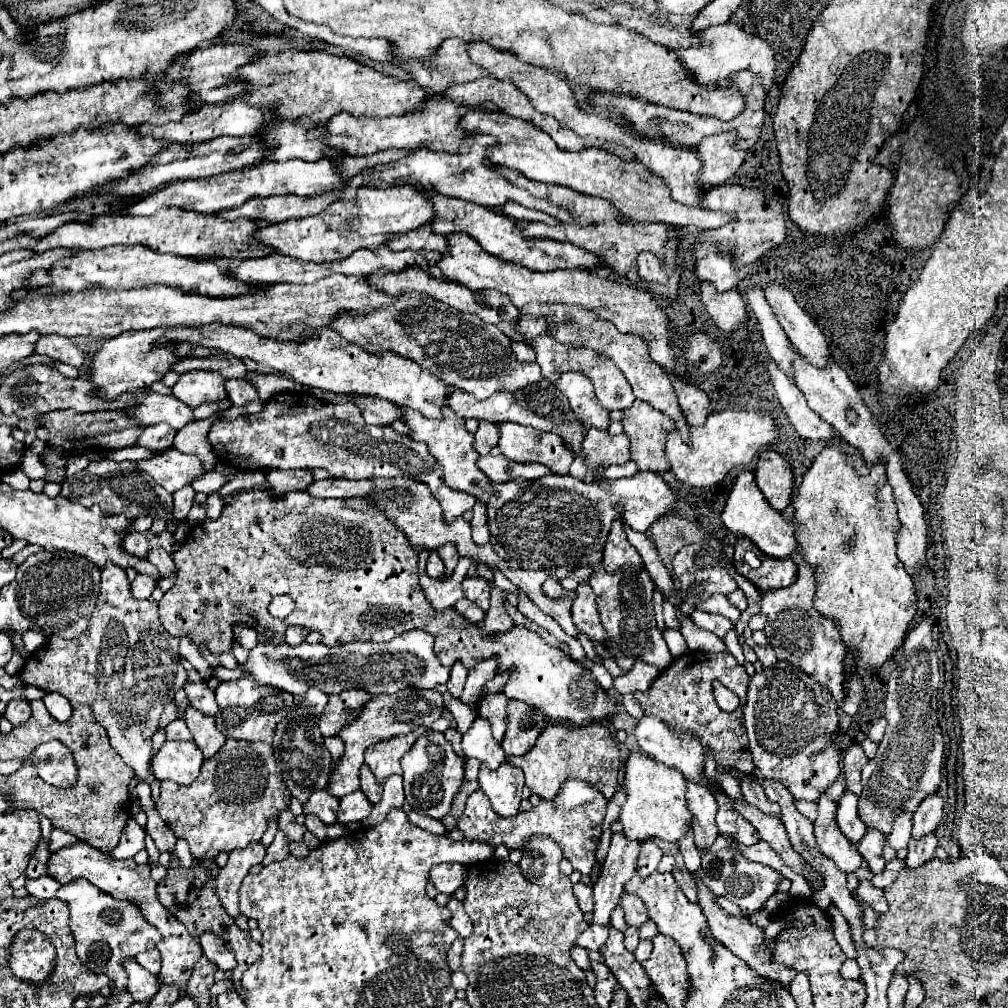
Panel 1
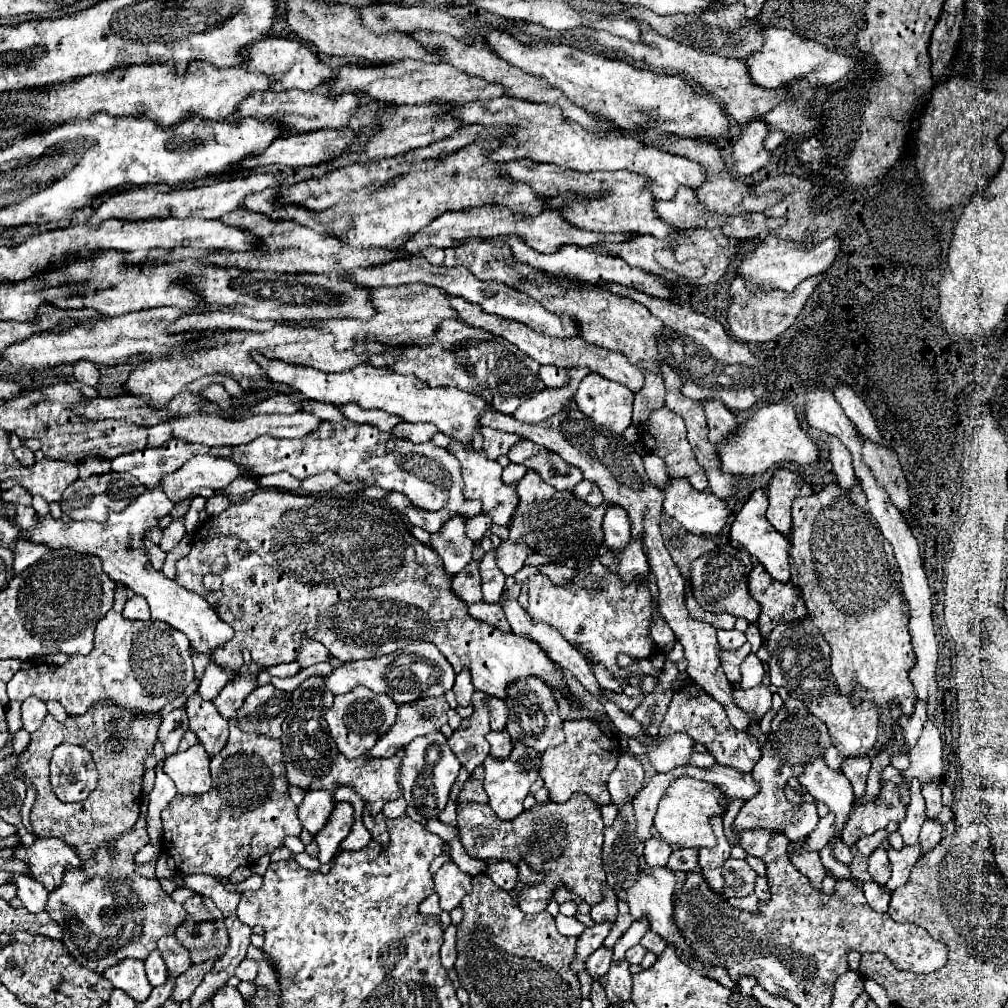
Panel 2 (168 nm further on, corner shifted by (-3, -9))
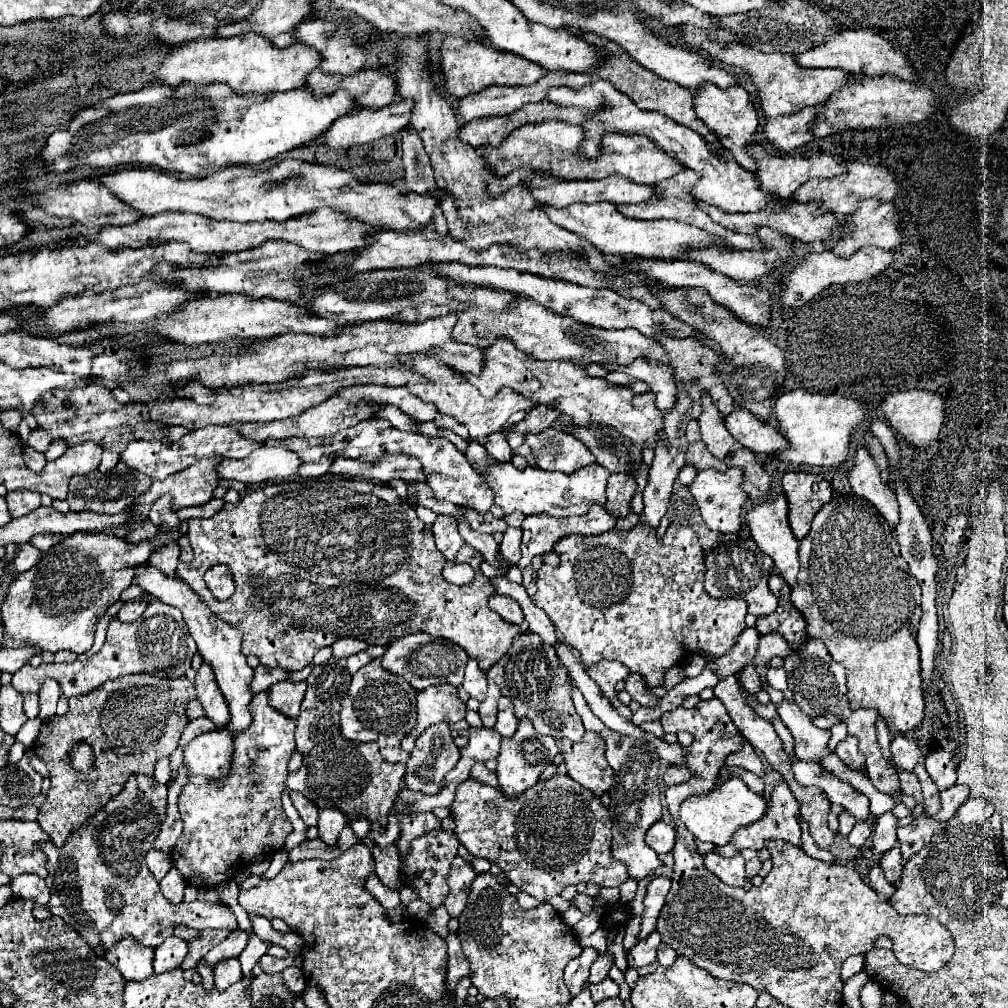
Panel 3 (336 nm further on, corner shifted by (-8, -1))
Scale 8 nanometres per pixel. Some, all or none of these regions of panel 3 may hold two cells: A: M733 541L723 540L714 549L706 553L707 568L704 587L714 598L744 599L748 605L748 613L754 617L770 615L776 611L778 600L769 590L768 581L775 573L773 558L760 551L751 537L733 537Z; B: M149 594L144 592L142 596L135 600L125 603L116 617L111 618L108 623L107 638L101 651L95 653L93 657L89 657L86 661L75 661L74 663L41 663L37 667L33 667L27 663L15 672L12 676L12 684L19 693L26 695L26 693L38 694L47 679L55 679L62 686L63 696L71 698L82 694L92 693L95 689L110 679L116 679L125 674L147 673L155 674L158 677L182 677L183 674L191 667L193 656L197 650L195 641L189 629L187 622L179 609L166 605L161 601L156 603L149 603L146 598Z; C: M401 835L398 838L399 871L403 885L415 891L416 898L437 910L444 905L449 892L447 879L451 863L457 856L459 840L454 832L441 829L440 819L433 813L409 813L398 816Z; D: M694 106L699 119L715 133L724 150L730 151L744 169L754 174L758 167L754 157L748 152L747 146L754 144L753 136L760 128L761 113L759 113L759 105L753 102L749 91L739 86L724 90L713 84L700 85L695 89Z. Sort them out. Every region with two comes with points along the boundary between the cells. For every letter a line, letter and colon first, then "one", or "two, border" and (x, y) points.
A: one
B: two, border (150, 603), (132, 621), (122, 621), (115, 618)
C: two, border (440, 828), (420, 833), (407, 846), (404, 853), (399, 851)
D: one

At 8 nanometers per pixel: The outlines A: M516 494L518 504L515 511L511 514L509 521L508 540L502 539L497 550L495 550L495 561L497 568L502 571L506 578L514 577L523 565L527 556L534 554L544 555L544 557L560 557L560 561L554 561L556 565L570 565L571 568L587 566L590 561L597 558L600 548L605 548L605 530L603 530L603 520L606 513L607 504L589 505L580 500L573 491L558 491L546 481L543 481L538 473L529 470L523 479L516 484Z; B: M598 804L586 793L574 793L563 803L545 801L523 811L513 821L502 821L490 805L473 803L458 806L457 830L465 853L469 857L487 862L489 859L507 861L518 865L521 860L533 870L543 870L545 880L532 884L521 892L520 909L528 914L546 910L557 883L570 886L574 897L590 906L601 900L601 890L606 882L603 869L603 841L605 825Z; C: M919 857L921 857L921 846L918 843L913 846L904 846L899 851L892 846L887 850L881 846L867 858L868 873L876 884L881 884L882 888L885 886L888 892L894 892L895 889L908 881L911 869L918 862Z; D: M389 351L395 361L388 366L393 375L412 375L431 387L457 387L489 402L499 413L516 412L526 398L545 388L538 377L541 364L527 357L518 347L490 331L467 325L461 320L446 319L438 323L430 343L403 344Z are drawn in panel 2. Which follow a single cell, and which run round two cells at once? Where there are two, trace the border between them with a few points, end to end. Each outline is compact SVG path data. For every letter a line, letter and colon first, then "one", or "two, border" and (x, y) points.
A: two, border (507, 541), (525, 543), (536, 551)
B: one
C: two, border (887, 850), (890, 876), (885, 885)
D: one

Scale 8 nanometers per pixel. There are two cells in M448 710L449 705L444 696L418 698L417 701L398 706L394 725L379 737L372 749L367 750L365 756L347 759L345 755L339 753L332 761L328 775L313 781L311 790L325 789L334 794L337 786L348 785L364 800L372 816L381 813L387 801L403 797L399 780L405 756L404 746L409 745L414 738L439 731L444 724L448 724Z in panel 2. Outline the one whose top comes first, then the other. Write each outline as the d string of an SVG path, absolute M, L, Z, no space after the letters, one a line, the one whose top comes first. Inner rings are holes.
M444 696L418 698L398 706L394 725L367 750L366 758L388 758L414 738L439 731L448 724L448 710Z
M405 748L398 749L395 755L388 758L366 758L360 756L356 759L347 759L345 755L339 753L332 765L328 775L323 775L321 778L313 781L311 790L325 789L335 793L337 786L348 785L364 800L366 808L370 810L372 816L382 812L384 804L387 801L393 801L403 797L403 789L400 785L401 765L405 756Z

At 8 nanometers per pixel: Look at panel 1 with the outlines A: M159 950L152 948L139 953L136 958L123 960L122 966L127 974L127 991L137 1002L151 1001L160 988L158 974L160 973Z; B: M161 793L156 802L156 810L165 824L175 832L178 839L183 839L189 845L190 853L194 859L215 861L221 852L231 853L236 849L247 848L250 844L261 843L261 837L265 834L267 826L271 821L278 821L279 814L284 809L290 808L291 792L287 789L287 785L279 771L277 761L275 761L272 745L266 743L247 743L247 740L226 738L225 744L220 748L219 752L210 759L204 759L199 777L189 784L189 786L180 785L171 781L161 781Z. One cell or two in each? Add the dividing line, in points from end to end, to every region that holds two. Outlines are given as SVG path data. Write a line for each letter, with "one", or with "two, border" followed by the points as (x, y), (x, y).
A: two, border (136, 958), (143, 967), (157, 976)
B: one

